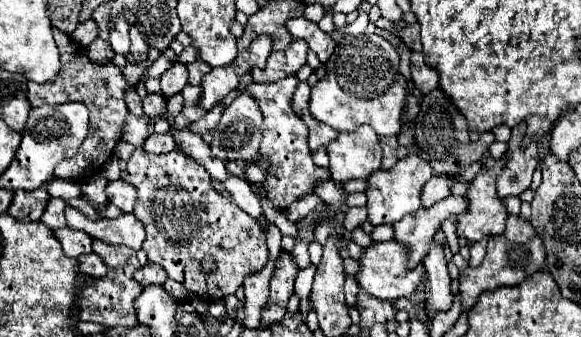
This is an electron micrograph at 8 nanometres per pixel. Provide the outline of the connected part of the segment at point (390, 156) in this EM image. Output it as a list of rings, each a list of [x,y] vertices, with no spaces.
[[[381,137],[383,147],[383,171],[395,167],[397,159],[397,137]]]

